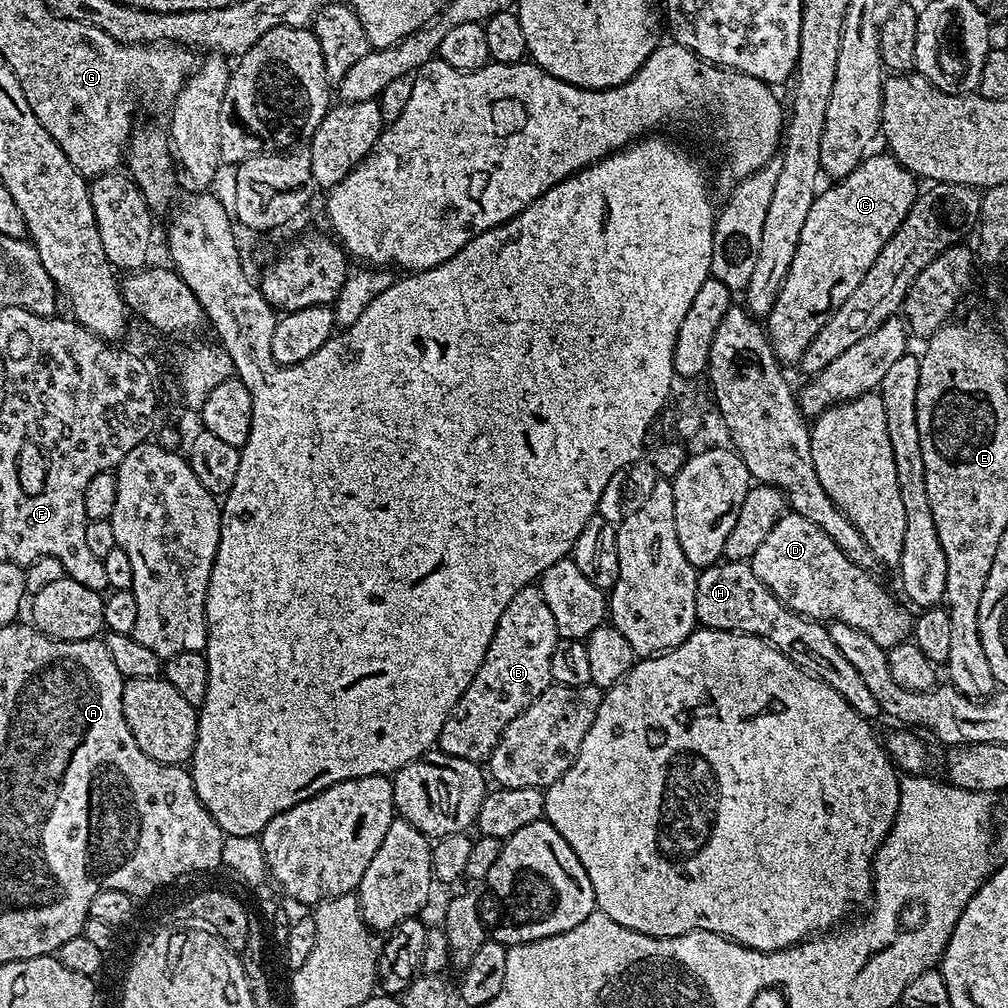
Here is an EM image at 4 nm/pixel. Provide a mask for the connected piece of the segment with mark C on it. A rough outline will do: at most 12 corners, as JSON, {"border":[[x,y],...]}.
{"border":[[869,154],[819,193],[766,317],[781,365],[857,289],[917,177]]}

